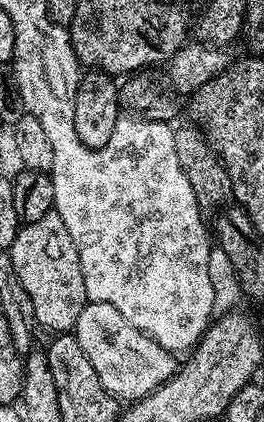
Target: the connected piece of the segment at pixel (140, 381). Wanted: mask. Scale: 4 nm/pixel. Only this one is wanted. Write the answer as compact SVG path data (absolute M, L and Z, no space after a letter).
M90 301L82 309L73 330L81 351L97 372L101 385L121 401L133 403L152 393L175 373L177 359L146 333L140 332L113 307L104 301Z

